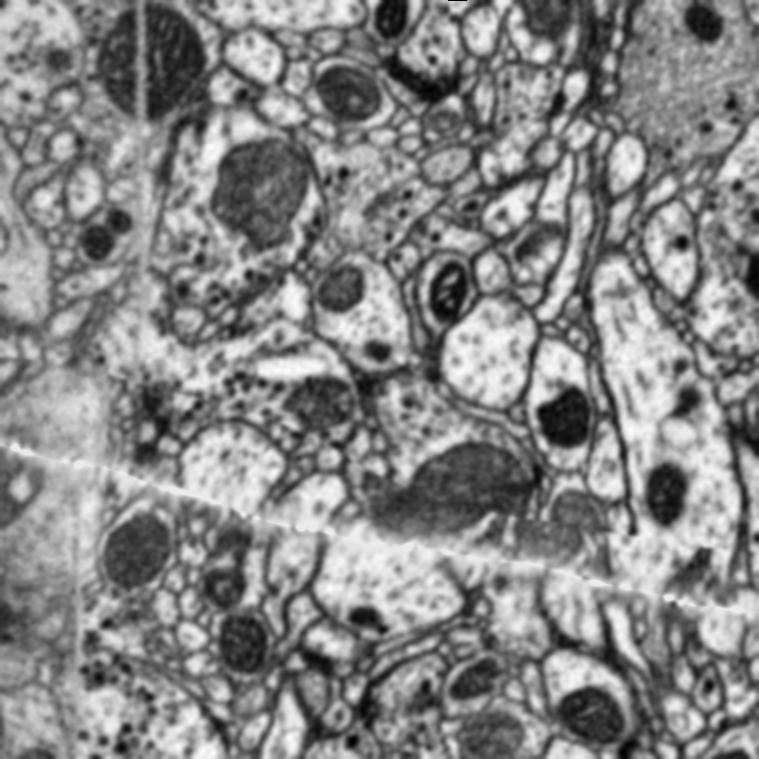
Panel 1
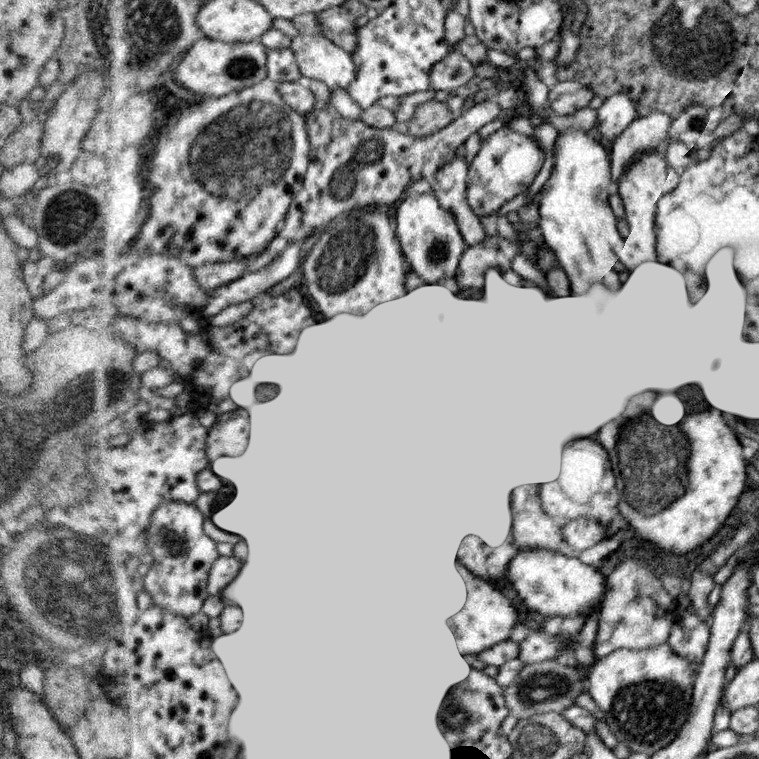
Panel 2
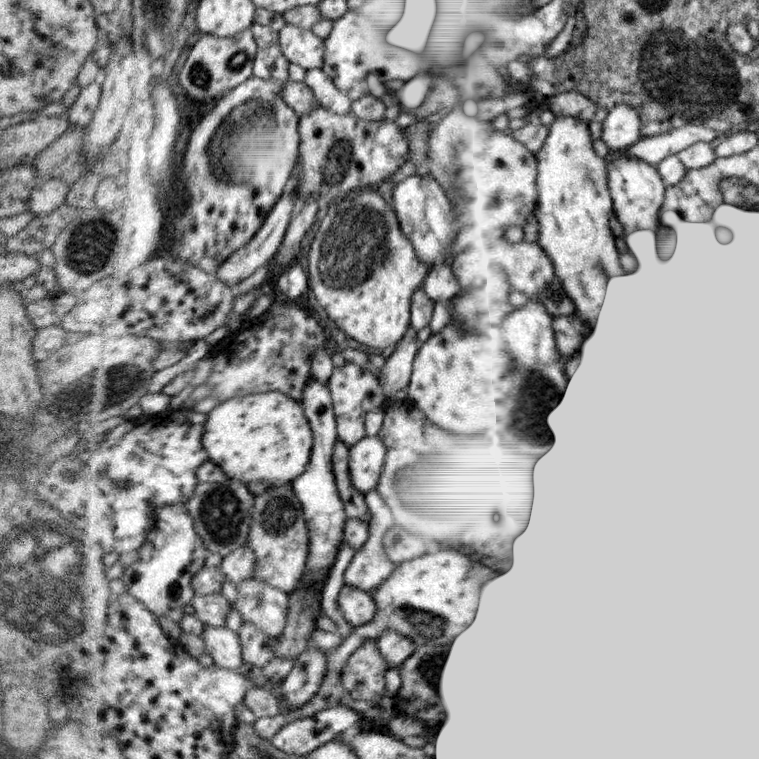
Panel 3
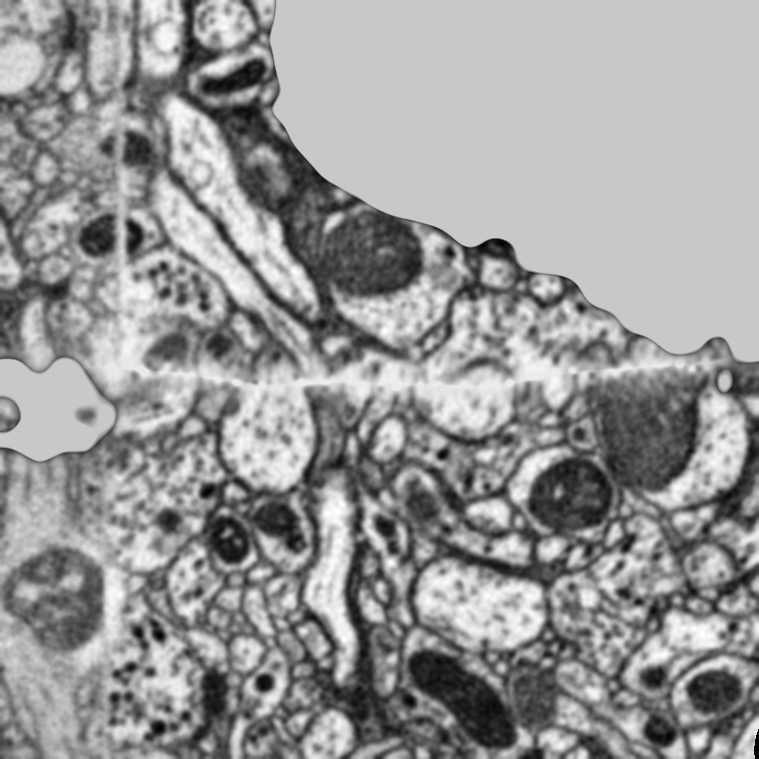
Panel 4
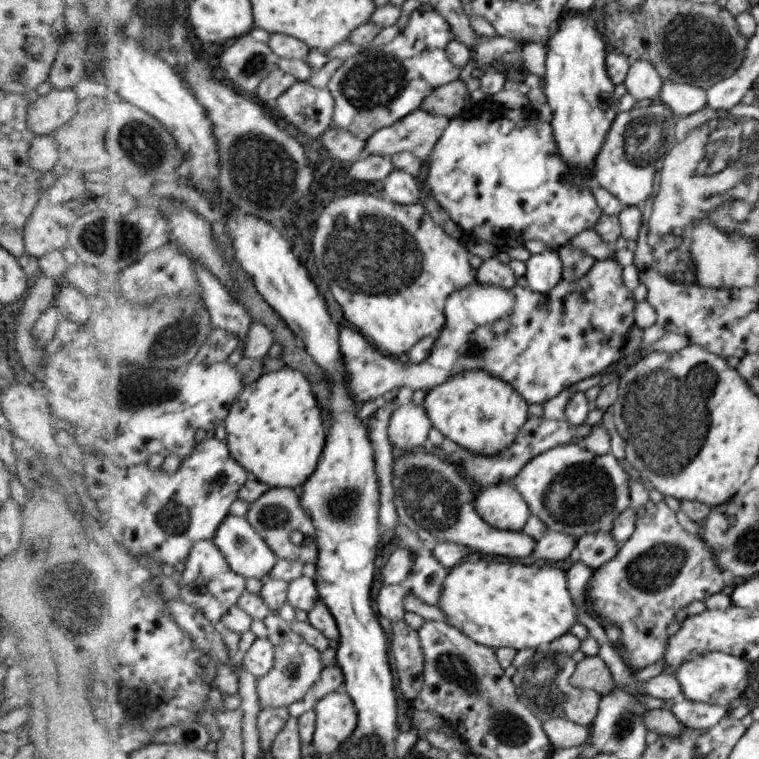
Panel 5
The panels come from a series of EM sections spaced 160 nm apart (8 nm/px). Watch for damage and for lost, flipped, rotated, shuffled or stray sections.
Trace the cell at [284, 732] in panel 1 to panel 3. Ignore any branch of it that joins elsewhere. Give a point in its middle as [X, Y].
[323, 510]

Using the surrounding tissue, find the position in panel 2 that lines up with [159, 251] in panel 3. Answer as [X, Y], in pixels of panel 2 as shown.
[150, 232]

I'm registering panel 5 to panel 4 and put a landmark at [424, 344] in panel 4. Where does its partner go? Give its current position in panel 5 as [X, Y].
[417, 344]

